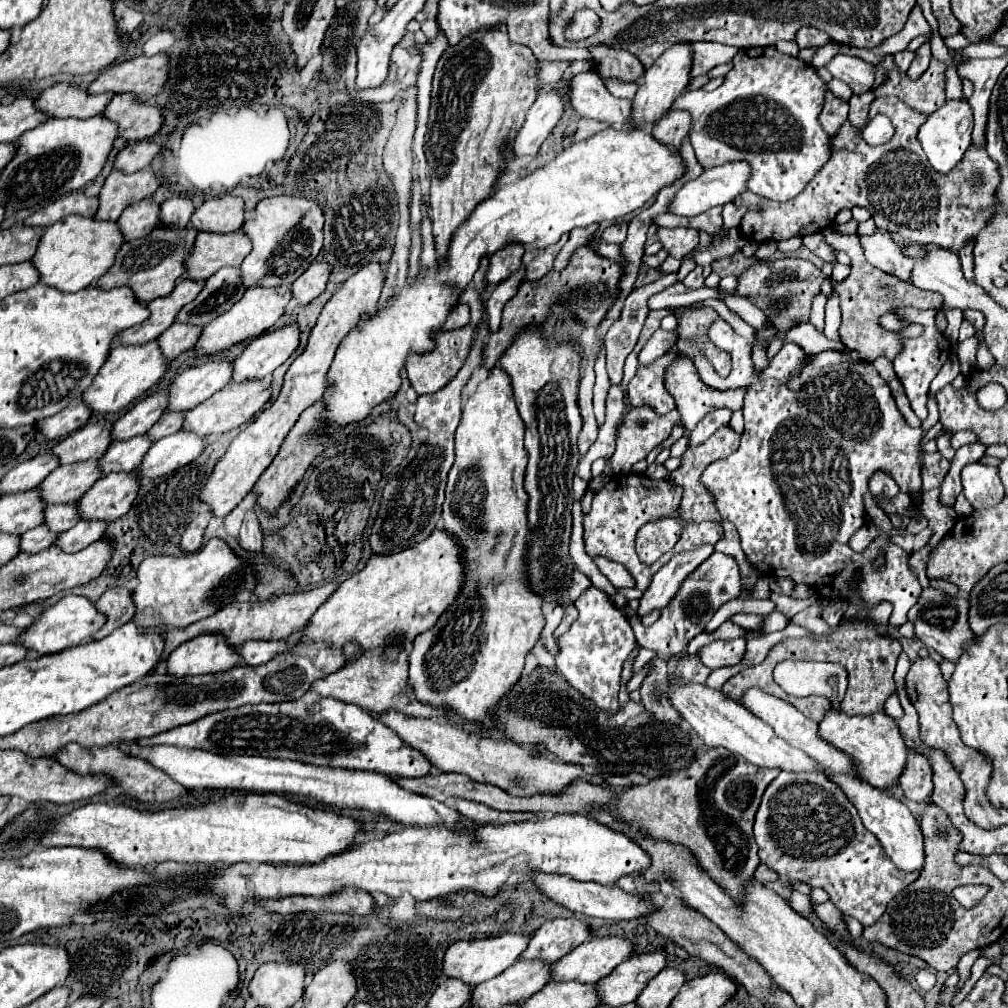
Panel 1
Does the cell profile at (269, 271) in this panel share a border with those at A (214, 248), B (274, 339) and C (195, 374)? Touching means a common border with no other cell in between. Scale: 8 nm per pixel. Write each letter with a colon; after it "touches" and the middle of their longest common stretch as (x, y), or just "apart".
A: touches (251, 243)
B: apart
C: apart

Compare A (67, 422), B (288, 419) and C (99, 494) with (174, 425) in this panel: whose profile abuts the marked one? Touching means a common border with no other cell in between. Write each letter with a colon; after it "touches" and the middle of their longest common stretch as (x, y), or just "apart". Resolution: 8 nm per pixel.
A: apart
B: apart
C: apart

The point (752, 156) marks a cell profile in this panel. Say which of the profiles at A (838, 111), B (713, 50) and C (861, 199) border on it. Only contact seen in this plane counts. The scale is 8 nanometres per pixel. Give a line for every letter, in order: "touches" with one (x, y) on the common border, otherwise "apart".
A: touches (819, 120)
B: touches (734, 55)
C: touches (799, 192)

